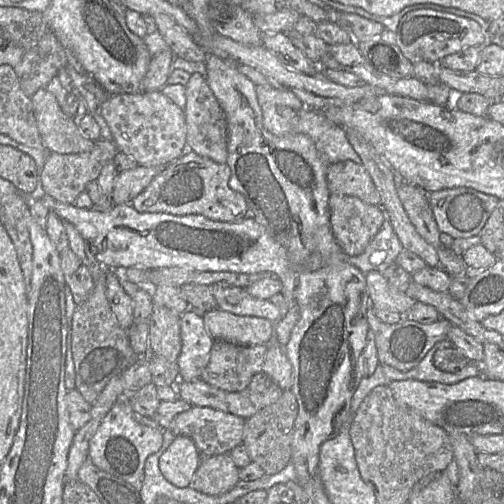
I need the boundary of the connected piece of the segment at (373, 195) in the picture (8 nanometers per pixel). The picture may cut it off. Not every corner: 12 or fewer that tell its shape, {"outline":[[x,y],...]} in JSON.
{"outline":[[330,164],[330,194],[380,205],[380,195],[363,164]]}

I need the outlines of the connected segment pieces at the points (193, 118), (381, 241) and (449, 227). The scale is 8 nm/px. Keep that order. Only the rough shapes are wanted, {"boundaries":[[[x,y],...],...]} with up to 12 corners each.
{"boundaries":[[[191,74],[187,148],[227,163],[226,116],[203,75]],[[385,221],[363,253],[346,260],[364,274],[384,272],[404,251]],[[466,186],[428,193],[440,232],[479,235],[493,195]]]}

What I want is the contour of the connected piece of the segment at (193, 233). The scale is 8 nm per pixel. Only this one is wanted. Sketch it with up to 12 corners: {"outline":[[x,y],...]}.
{"outline":[[40,200],[106,268],[297,271],[254,218]]}

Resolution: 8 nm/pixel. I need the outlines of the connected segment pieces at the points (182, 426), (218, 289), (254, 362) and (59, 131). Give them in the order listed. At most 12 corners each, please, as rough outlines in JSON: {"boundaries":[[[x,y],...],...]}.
{"boundaries":[[[191,406],[170,429],[200,454],[229,454],[241,445],[245,419]],[[211,285],[217,308],[256,316],[275,325],[282,317],[269,299],[251,296],[246,288]],[[215,340],[200,379],[242,391],[262,372],[265,344]],[[46,87],[31,101],[49,151],[77,154],[95,142]]]}

